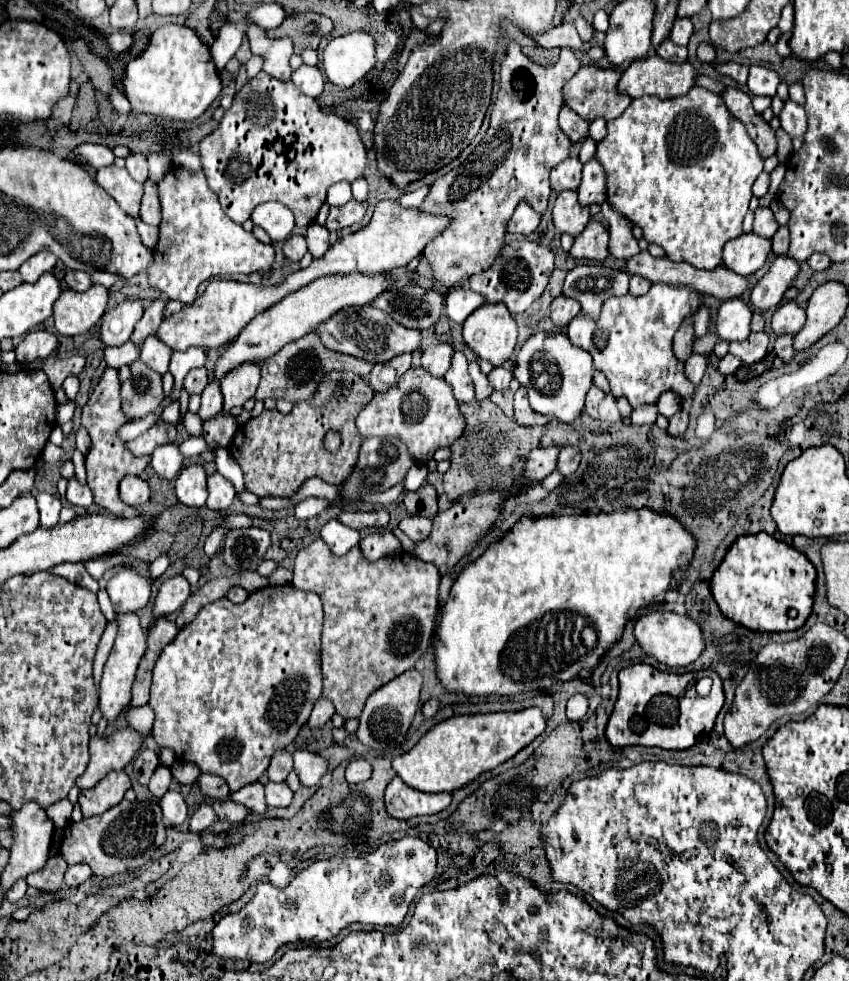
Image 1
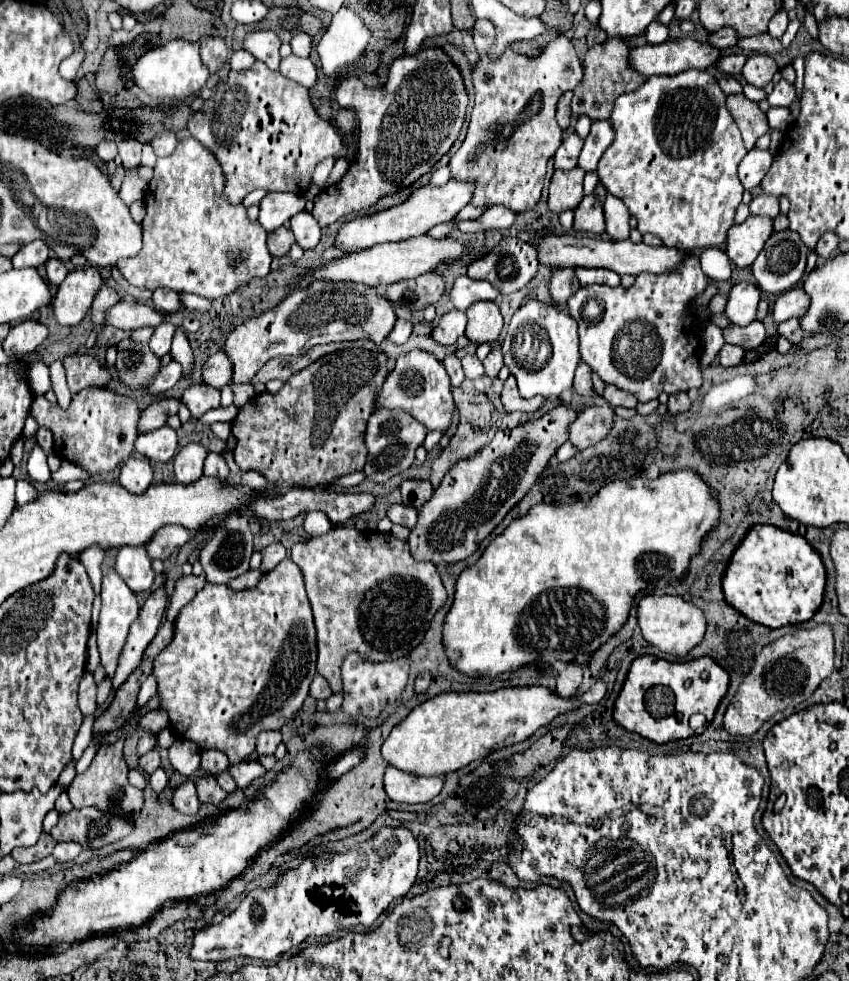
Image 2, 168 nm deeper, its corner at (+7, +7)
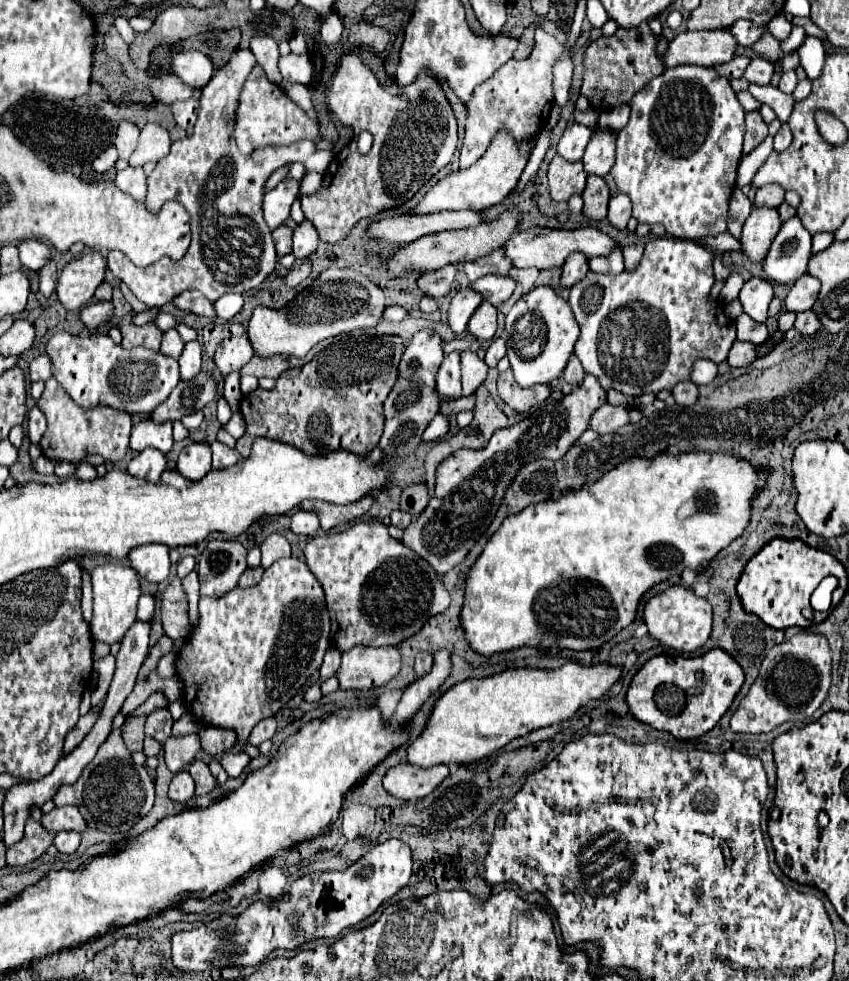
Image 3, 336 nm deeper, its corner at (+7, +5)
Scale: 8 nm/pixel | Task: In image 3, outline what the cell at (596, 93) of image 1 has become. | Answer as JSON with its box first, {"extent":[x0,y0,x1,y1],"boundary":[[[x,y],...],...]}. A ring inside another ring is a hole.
{"extent":[581,25,663,111],"boundary":[[[639,25],[637,29],[617,29],[611,37],[599,37],[585,47],[583,53],[583,85],[581,95],[589,99],[589,105],[595,111],[607,107],[625,105],[631,97],[641,91],[653,77],[663,73],[663,65],[657,59],[657,37],[651,33],[649,25]]]}

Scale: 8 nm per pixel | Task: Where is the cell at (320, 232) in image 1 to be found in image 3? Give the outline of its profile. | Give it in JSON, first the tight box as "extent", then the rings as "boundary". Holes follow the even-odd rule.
{"extent":[293,221,319,259],"boundary":[[[303,221],[295,227],[293,231],[293,255],[297,259],[307,259],[315,253],[319,245],[319,235],[317,229],[311,225],[311,221]]]}

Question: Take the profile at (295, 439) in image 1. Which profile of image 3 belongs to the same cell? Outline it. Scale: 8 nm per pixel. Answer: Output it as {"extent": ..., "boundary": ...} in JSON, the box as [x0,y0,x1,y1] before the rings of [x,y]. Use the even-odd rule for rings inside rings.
{"extent":[237,329,405,459],"boundary":[[[367,329],[357,331],[357,333],[349,333],[349,335],[341,335],[341,337],[333,337],[331,341],[333,341],[333,343],[331,343],[329,347],[325,347],[321,353],[317,353],[317,357],[313,357],[313,361],[309,361],[307,365],[297,367],[297,369],[287,369],[285,373],[281,373],[281,377],[277,379],[277,385],[275,385],[271,391],[267,391],[267,389],[257,389],[257,391],[253,391],[253,393],[249,393],[249,395],[243,395],[243,399],[241,399],[241,403],[239,403],[239,413],[243,415],[243,419],[245,419],[245,423],[247,423],[247,429],[245,429],[243,437],[237,439],[237,451],[241,453],[243,459],[249,457],[251,445],[253,445],[253,441],[259,439],[259,437],[267,437],[267,439],[271,439],[271,441],[281,441],[281,443],[285,443],[285,445],[293,445],[293,447],[301,449],[303,453],[307,453],[307,455],[327,455],[329,451],[349,451],[349,453],[353,453],[353,455],[365,457],[365,455],[369,455],[369,453],[377,447],[377,443],[379,443],[379,439],[381,439],[381,435],[383,435],[383,401],[387,399],[389,391],[393,389],[393,383],[397,381],[397,365],[399,365],[399,361],[401,361],[403,351],[405,351],[405,341],[403,341],[401,337],[397,337],[397,335],[383,335],[383,337],[377,337],[377,335],[373,335],[371,331],[367,331]]]}

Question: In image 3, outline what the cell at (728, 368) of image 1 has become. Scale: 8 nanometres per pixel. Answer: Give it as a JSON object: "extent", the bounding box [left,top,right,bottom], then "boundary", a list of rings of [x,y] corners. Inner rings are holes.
{"extent":[727,341,755,367],"boundary":[[[735,341],[727,357],[729,367],[747,367],[753,361],[755,361],[755,347],[743,341]]]}

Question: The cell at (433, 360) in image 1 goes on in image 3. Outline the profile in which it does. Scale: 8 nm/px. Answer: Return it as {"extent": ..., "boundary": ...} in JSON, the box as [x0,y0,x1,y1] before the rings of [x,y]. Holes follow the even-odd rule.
{"extent":[447,287,481,335],"boundary":[[[469,287],[459,291],[449,305],[449,313],[447,313],[447,323],[451,327],[451,331],[455,335],[461,335],[467,327],[469,317],[473,315],[473,311],[481,305],[481,299],[477,297],[477,293],[473,293]]]}

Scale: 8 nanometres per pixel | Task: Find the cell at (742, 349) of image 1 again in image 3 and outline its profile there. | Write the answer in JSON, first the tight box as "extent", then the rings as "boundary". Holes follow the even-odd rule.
{"extent":[735,313,769,345],"boundary":[[[741,313],[737,317],[735,325],[737,325],[737,341],[747,341],[747,343],[753,343],[753,345],[761,345],[769,337],[767,327],[763,323],[755,323],[745,313]]]}

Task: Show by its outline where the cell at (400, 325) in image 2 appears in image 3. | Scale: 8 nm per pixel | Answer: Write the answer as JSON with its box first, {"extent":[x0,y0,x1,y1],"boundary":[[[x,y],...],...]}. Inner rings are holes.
{"extent":[383,305,407,323],"boundary":[[[397,305],[387,307],[387,309],[385,309],[385,313],[383,313],[383,319],[393,321],[393,323],[401,323],[405,317],[407,317],[407,311],[405,311],[403,307],[397,307]]]}

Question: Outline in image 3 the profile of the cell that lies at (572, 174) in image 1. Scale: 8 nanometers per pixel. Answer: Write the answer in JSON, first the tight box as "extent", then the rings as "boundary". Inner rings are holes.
{"extent":[557,123,593,163],"boundary":[[[571,123],[565,129],[565,133],[557,145],[557,153],[561,157],[565,157],[565,161],[573,161],[573,163],[581,161],[591,135],[593,135],[593,131],[589,127],[579,125],[579,123]]]}

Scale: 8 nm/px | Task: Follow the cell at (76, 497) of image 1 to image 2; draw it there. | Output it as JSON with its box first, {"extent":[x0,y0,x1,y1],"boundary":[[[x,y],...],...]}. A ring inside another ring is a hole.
{"extent":[51,461,89,485],"boundary":[[[63,461],[61,469],[55,471],[55,473],[51,473],[51,479],[53,479],[55,483],[59,483],[59,485],[65,485],[65,483],[71,481],[71,479],[85,479],[85,481],[87,481],[89,477],[89,473],[87,473],[83,467],[75,465],[75,463],[71,463],[71,461]]]}

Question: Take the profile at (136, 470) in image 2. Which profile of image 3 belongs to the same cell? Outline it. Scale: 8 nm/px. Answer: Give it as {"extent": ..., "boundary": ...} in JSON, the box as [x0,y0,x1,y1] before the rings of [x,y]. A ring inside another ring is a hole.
{"extent":[127,449,165,483],"boundary":[[[145,449],[145,453],[135,455],[127,467],[127,473],[131,477],[139,477],[151,483],[155,483],[163,471],[165,471],[165,455],[157,453],[157,449]]]}

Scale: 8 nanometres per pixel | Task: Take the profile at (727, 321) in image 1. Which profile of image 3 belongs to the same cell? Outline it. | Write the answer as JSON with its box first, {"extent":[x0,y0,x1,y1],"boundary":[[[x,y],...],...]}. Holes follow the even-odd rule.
{"extent":[739,277,773,323],"boundary":[[[751,277],[749,281],[745,281],[745,285],[739,293],[743,311],[757,323],[765,323],[767,307],[771,303],[771,299],[773,299],[773,285],[765,279],[757,279],[757,277]]]}

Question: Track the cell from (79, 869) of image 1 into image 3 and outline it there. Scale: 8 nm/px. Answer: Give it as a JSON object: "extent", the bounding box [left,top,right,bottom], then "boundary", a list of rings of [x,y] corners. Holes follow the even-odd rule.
{"extent":[53,833,81,855],"boundary":[[[57,833],[53,845],[57,847],[59,853],[73,855],[79,849],[79,845],[81,845],[81,837],[77,833]]]}

